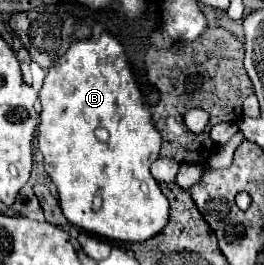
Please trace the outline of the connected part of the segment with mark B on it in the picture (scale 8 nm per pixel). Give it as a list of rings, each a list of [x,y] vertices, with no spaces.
[[[102,32],[100,40],[74,42],[68,54],[48,70],[38,94],[42,102],[38,150],[44,154],[46,172],[58,188],[64,216],[74,226],[108,240],[144,242],[156,236],[166,226],[170,210],[166,196],[150,174],[150,164],[158,158],[162,136],[154,128],[152,114],[134,80],[122,44],[108,32]]]

